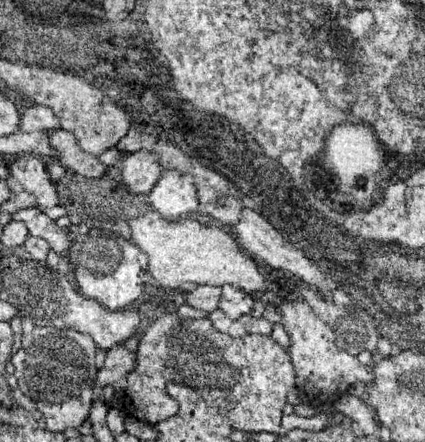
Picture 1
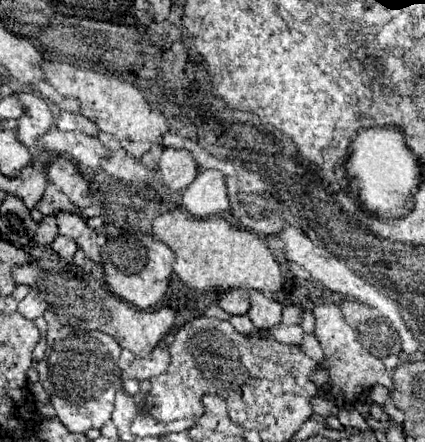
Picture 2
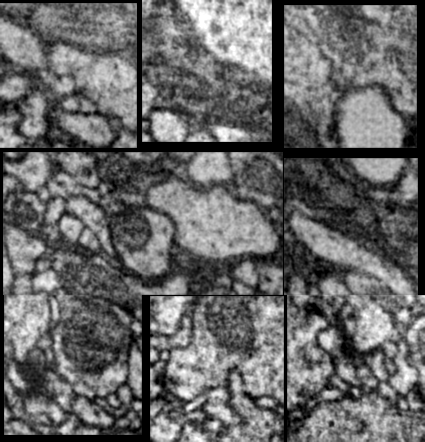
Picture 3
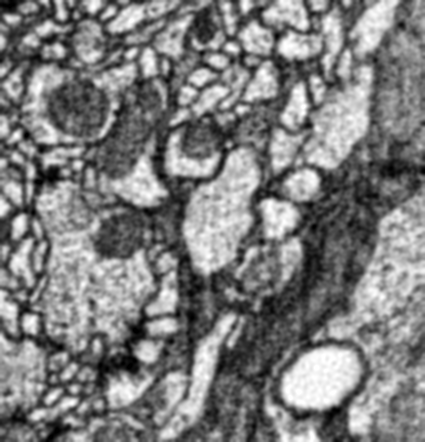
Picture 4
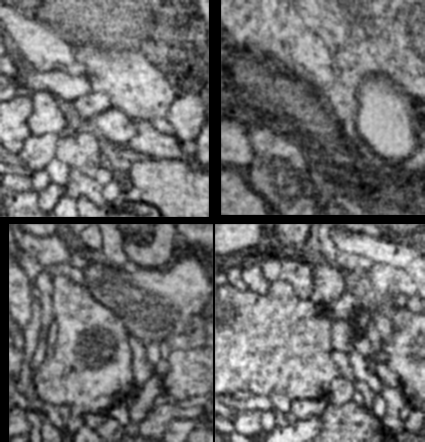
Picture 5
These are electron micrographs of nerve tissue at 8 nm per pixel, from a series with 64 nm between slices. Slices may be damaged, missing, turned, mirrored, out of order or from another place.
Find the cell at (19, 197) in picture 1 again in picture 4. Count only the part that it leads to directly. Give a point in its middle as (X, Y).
(235, 76)

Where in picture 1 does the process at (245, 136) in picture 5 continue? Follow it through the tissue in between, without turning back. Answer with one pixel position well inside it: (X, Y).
(175, 195)

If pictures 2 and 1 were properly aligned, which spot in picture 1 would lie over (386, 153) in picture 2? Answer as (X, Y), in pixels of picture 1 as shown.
(356, 146)

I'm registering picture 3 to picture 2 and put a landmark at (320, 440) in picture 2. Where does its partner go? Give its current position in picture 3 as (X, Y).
(337, 402)

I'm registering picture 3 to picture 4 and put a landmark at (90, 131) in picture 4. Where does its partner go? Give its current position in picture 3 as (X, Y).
(116, 328)

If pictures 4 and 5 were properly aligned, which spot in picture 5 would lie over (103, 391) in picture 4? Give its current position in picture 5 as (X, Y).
(374, 347)

